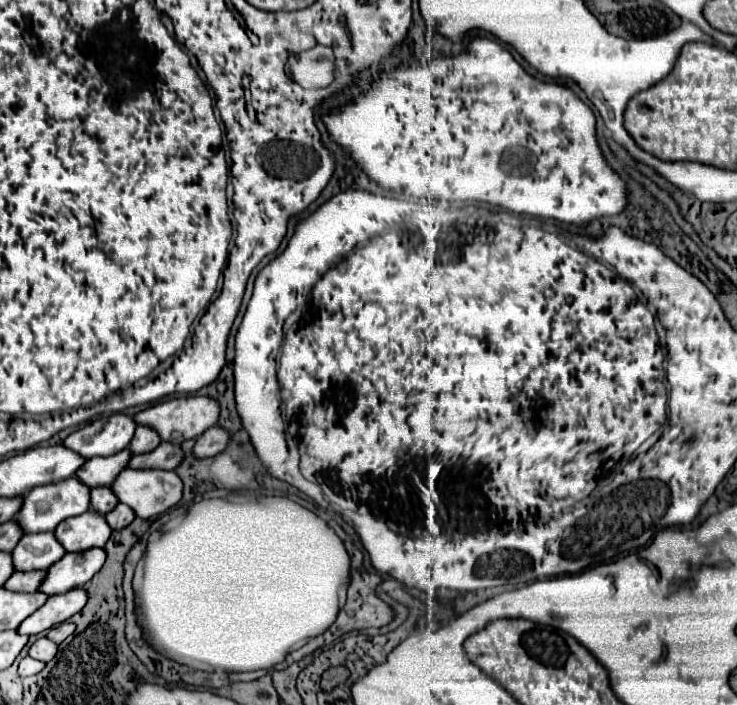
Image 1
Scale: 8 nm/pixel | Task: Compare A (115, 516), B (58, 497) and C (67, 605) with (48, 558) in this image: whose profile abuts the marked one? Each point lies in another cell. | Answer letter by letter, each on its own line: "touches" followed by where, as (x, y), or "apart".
A: apart
B: touches (38, 533)
C: apart

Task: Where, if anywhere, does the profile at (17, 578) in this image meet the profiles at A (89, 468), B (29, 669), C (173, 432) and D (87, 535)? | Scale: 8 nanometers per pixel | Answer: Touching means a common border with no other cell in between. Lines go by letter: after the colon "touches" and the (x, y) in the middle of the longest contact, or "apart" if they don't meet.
A: apart
B: apart
C: apart
D: apart

